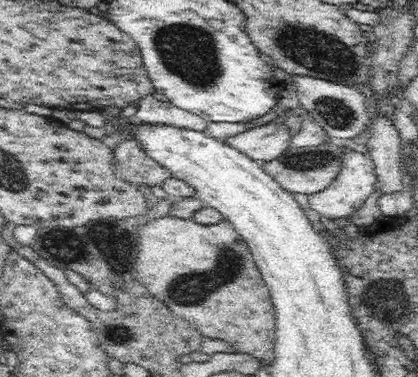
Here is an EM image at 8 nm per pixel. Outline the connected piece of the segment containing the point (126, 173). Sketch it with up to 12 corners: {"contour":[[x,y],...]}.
{"contour":[[136,142],[113,150],[114,176],[132,186],[161,186],[173,174]]}

